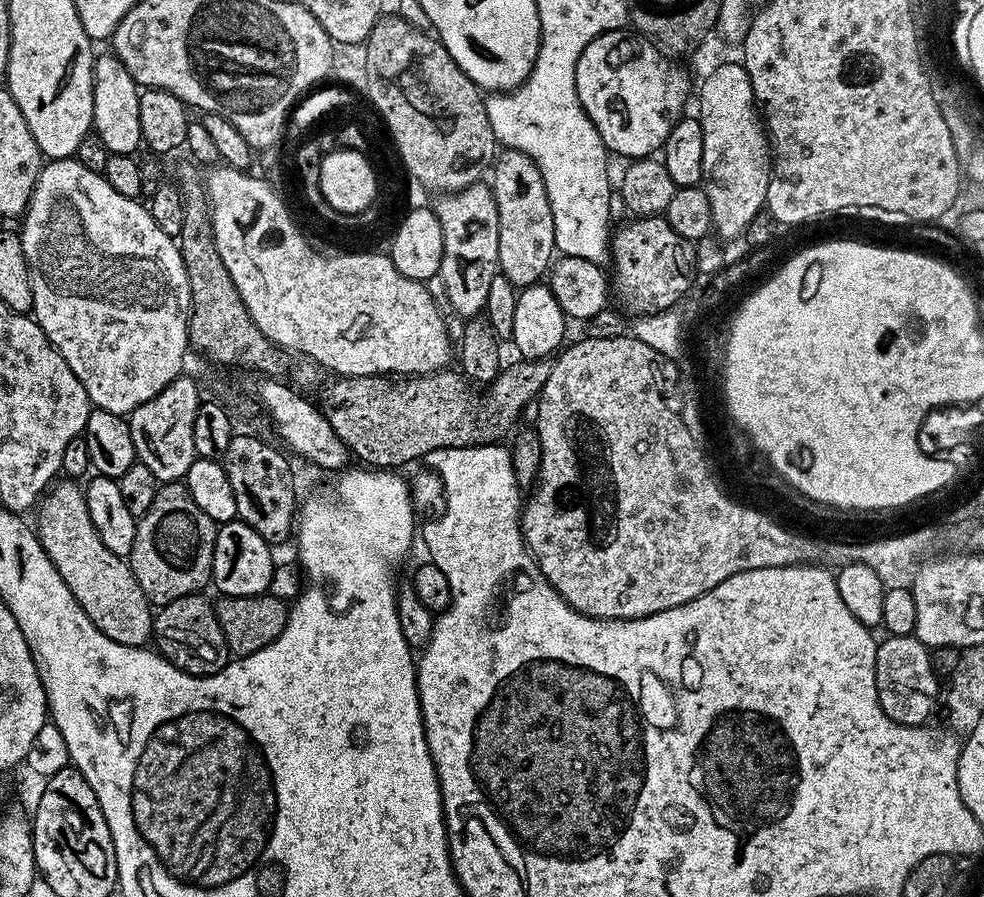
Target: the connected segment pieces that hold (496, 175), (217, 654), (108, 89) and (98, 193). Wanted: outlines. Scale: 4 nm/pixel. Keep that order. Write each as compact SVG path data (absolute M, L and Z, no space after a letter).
M505 148L495 157L490 168L490 187L494 194L494 202L498 206L498 226L500 237L498 238L498 262L499 271L518 290L529 288L545 279L550 265L554 260L554 214L550 210L550 198L546 194L546 182L542 182L542 174L538 166L526 154L522 154L513 148Z
M204 594L183 596L163 605L152 621L152 640L155 651L191 676L213 676L230 663L228 643L216 617L215 603Z
M114 54L97 55L92 65L94 78L94 118L92 127L106 142L106 150L113 156L130 156L141 147L142 125L138 123L138 102L141 89L135 78L122 66L122 62Z
M75 158L66 160L48 160L41 170L40 177L35 177L30 188L30 195L26 200L26 207L22 217L24 225L18 228L18 235L22 242L22 250L26 254L26 262L30 270L30 286L34 294L31 315L39 324L46 338L62 354L66 366L74 370L78 382L86 390L88 399L96 408L113 412L127 417L138 406L142 406L145 397L158 394L170 386L185 371L184 355L190 352L188 342L188 316L191 310L190 281L187 278L183 255L180 253L179 243L173 237L167 236L151 216L149 209L139 199L118 194L110 182L106 182L103 174L82 166L82 162Z

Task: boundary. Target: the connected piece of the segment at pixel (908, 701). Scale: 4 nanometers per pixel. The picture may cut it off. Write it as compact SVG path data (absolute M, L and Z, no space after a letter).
M885 635L876 645L876 689L878 690L878 702L882 710L894 722L899 724L910 724L920 726L932 712L936 704L936 695L941 695L941 681L931 666L932 653L915 635L911 636L889 636Z

